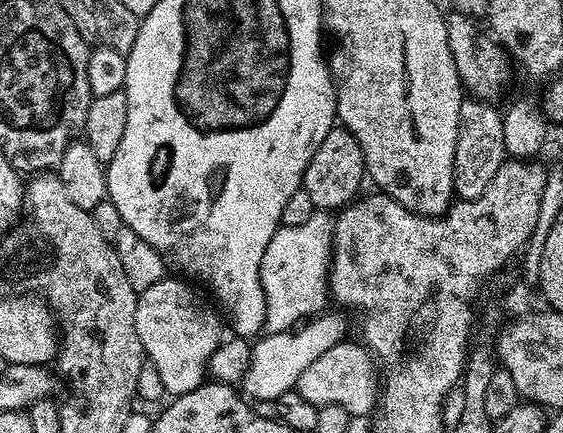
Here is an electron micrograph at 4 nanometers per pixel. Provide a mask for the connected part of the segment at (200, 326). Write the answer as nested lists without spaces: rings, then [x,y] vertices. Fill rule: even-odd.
[[[163,277],[159,284],[151,284],[151,288],[140,291],[135,308],[135,332],[139,332],[139,344],[143,344],[146,359],[159,372],[169,396],[191,392],[206,381],[211,356],[215,356],[223,341],[222,315],[212,305],[209,307],[188,286],[188,281],[177,278]]]

